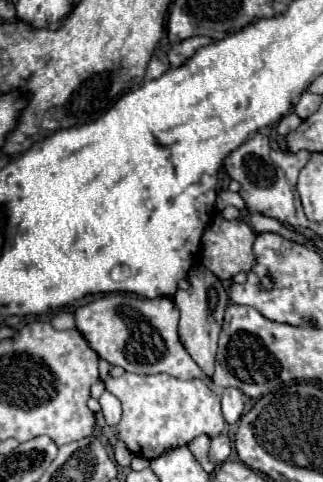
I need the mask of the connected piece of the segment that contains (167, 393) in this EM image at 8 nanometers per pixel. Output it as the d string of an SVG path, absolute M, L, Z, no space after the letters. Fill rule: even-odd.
M126 373L122 377L108 377L104 381L106 389L110 393L114 393L120 403L122 403L122 419L110 427L110 425L104 425L104 437L108 439L108 443L114 447L116 441L122 441L126 445L128 451L132 451L132 455L138 455L138 457L144 457L148 461L160 457L164 451L170 451L172 447L182 447L182 445L188 445L194 437L198 435L208 435L208 437L216 437L224 431L226 427L226 421L222 417L222 411L220 411L220 395L214 393L206 381L202 379L190 379L190 381L182 381L182 379L176 379L172 375L166 375L166 373L160 373L160 375L136 375L136 373Z

